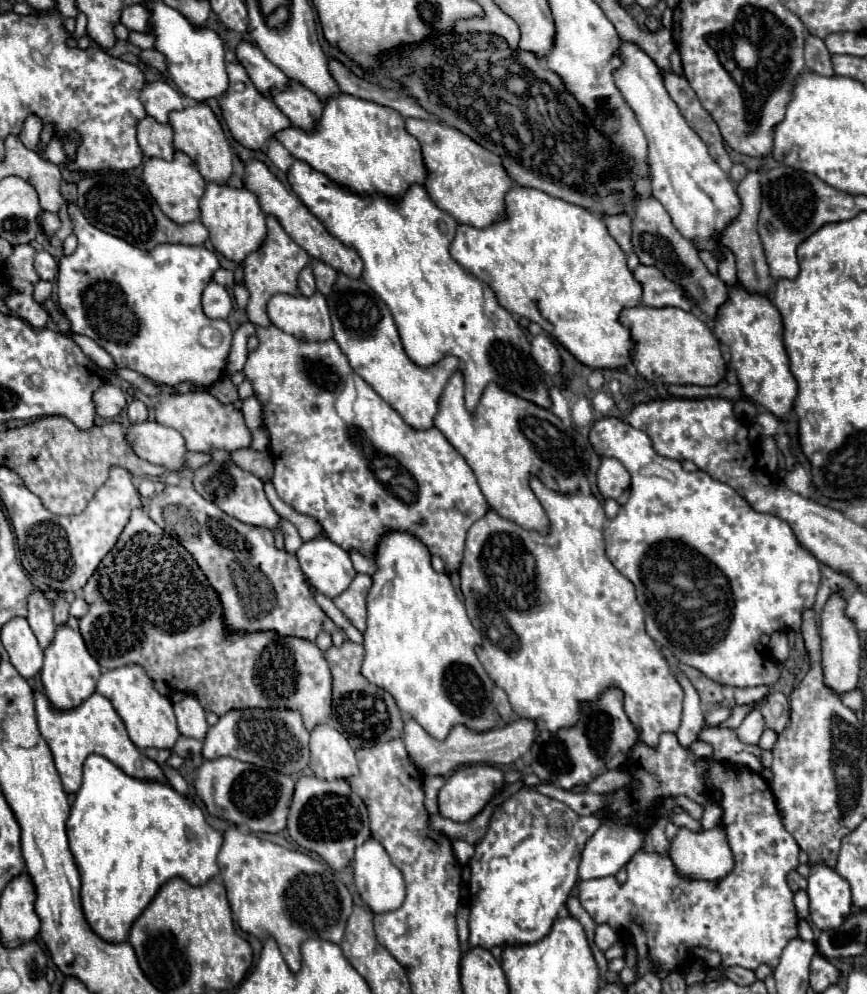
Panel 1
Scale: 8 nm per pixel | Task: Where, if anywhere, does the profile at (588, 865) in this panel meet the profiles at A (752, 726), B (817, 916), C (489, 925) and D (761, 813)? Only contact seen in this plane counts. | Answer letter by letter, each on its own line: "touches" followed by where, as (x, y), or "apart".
A: apart
B: apart
C: touches (584, 848)
D: touches (596, 878)

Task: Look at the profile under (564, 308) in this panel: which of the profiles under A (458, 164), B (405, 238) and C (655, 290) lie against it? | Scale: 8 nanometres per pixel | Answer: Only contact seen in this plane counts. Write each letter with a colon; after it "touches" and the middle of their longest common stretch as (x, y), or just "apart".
A: touches (491, 221)
B: touches (476, 276)
C: touches (639, 284)

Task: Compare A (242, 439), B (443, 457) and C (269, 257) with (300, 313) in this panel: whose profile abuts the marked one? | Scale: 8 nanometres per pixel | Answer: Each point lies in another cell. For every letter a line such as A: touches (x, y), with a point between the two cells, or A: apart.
A: apart
B: touches (297, 337)
C: touches (269, 299)

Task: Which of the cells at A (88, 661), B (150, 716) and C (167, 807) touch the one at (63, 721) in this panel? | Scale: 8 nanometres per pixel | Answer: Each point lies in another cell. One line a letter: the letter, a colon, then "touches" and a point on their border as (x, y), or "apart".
A: touches (62, 708)
B: touches (121, 720)
C: touches (117, 766)

